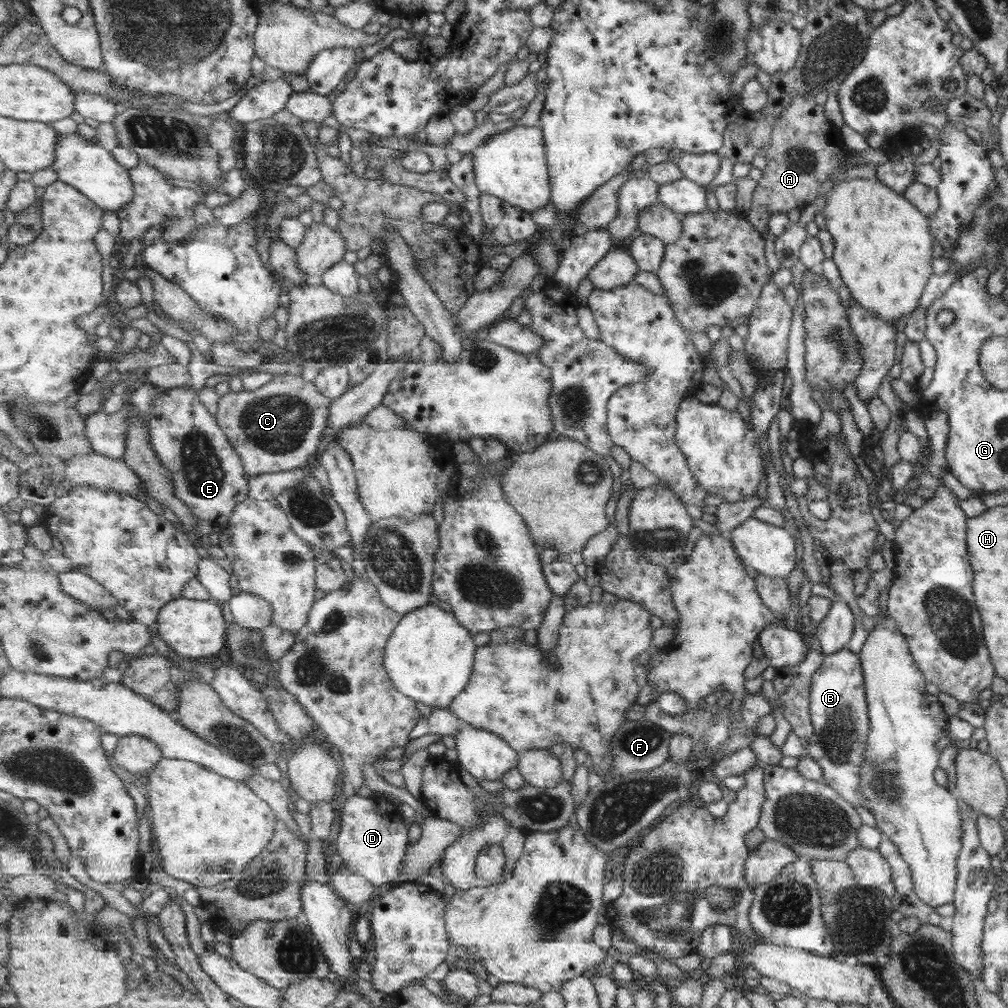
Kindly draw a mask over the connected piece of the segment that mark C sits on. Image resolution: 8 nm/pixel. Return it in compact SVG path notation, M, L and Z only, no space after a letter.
M283 373L256 392L245 388L242 392L229 392L219 398L217 405L216 419L241 455L245 471L253 477L310 465L324 445L323 432L329 426L332 399L303 374Z

